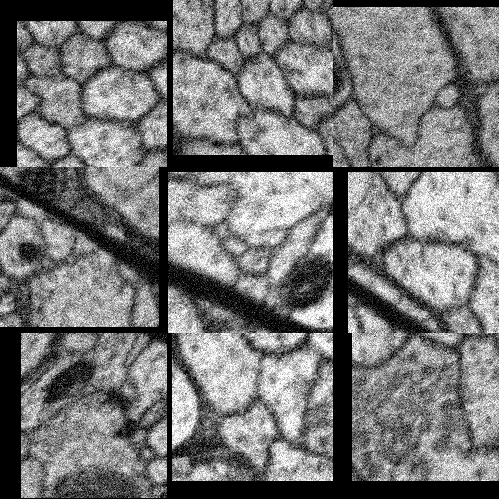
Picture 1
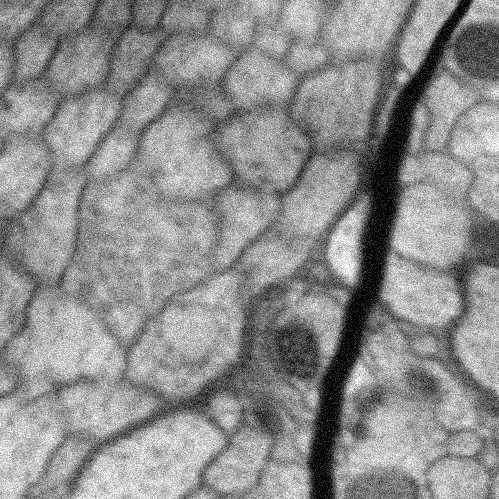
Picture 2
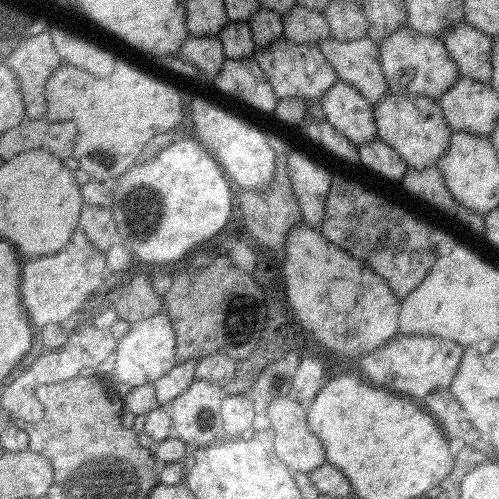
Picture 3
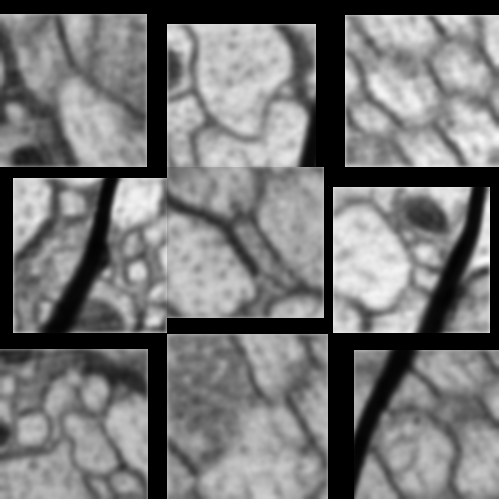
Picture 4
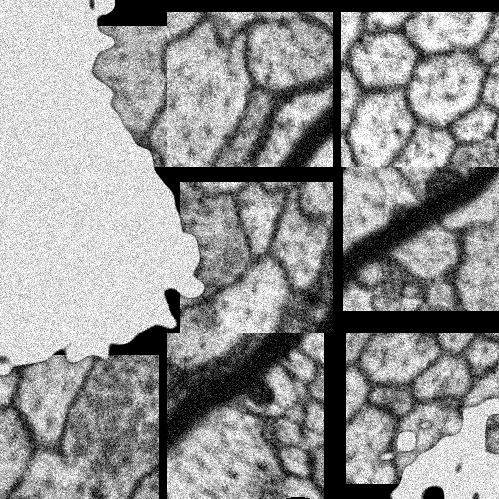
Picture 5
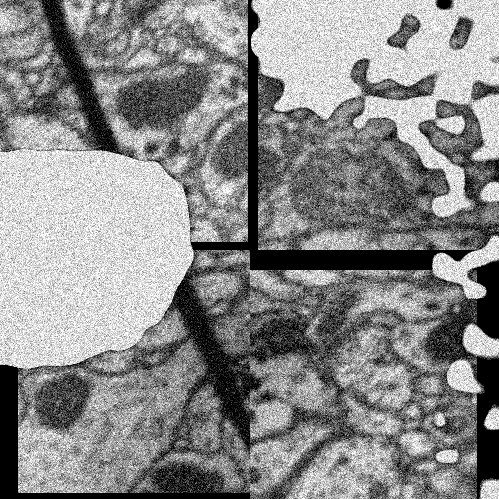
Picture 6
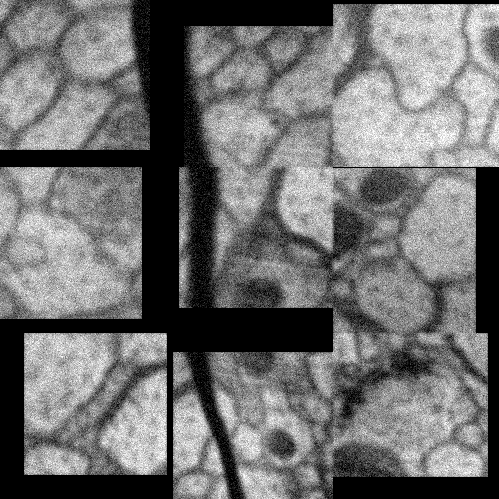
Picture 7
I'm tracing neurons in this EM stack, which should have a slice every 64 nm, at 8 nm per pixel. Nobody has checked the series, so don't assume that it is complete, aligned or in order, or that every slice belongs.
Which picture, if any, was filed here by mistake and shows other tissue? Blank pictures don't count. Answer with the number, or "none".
6

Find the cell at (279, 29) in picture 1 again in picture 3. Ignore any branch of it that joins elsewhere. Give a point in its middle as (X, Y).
(266, 26)

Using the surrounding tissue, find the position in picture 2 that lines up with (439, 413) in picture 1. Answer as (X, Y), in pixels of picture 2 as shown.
(90, 259)

